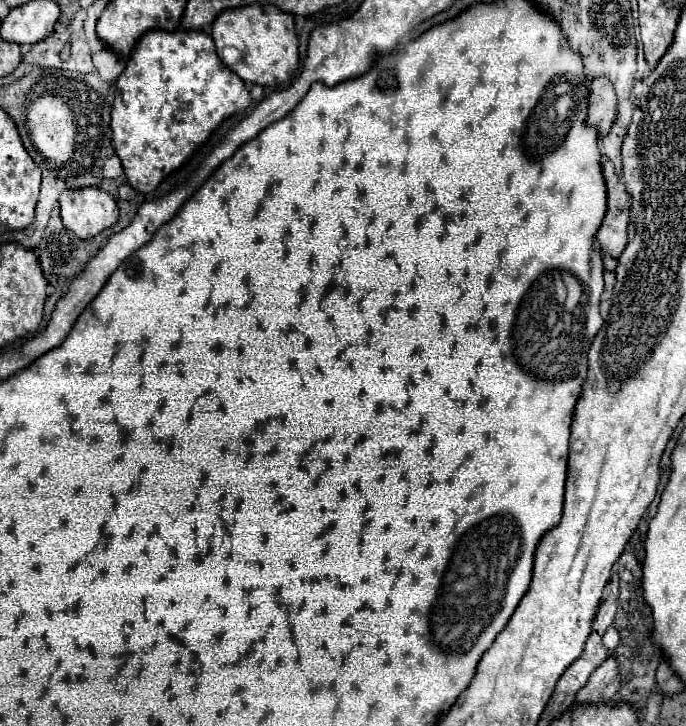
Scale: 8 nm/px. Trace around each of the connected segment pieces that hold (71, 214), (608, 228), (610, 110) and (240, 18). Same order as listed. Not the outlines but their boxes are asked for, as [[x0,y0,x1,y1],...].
[[59,188,119,240],[597,160,629,258],[587,78,617,138],[211,4,299,86]]

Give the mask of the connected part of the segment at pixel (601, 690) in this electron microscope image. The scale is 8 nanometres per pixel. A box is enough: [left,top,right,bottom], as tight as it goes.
[575,658,619,704]

